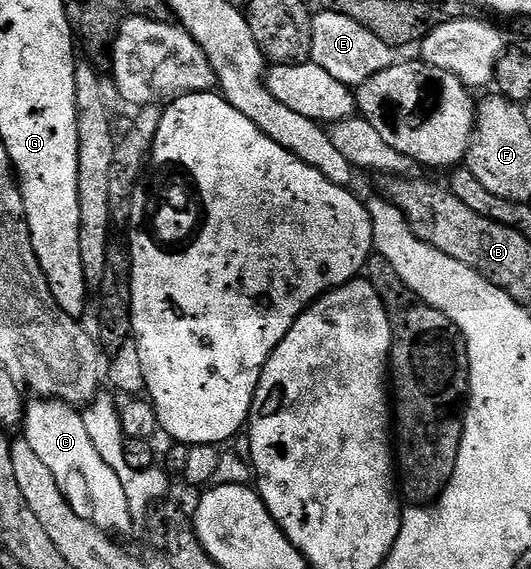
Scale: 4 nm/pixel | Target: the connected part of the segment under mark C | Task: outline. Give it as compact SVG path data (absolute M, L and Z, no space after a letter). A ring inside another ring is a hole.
M33 398L24 409L22 438L30 445L30 449L34 449L34 453L38 453L39 459L50 468L50 473L54 473L58 489L62 489L66 501L70 501L70 509L74 509L78 517L90 521L90 525L107 531L113 537L126 534L134 526L130 505L126 501L126 489L122 489L118 473L114 473L114 469L102 461L102 453L94 449L94 441L90 441L90 432L86 429L83 414L73 404L64 403L61 399Z

